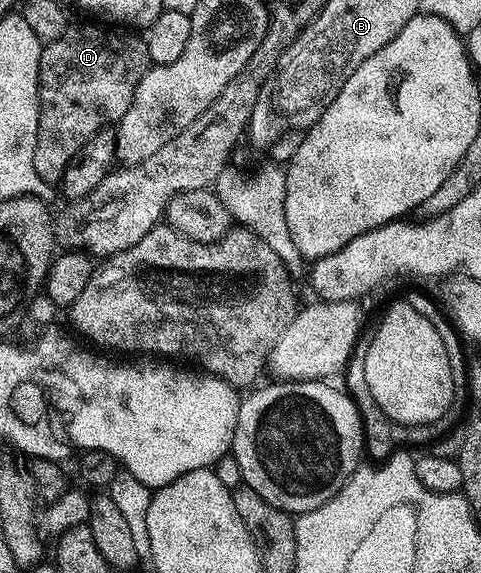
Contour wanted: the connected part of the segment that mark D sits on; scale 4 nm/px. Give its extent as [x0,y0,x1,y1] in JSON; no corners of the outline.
[34,23,151,184]

